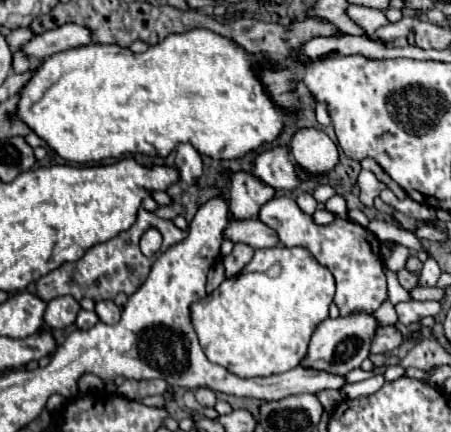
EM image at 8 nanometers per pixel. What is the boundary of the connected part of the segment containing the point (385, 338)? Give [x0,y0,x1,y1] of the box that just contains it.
[370,327,404,353]

